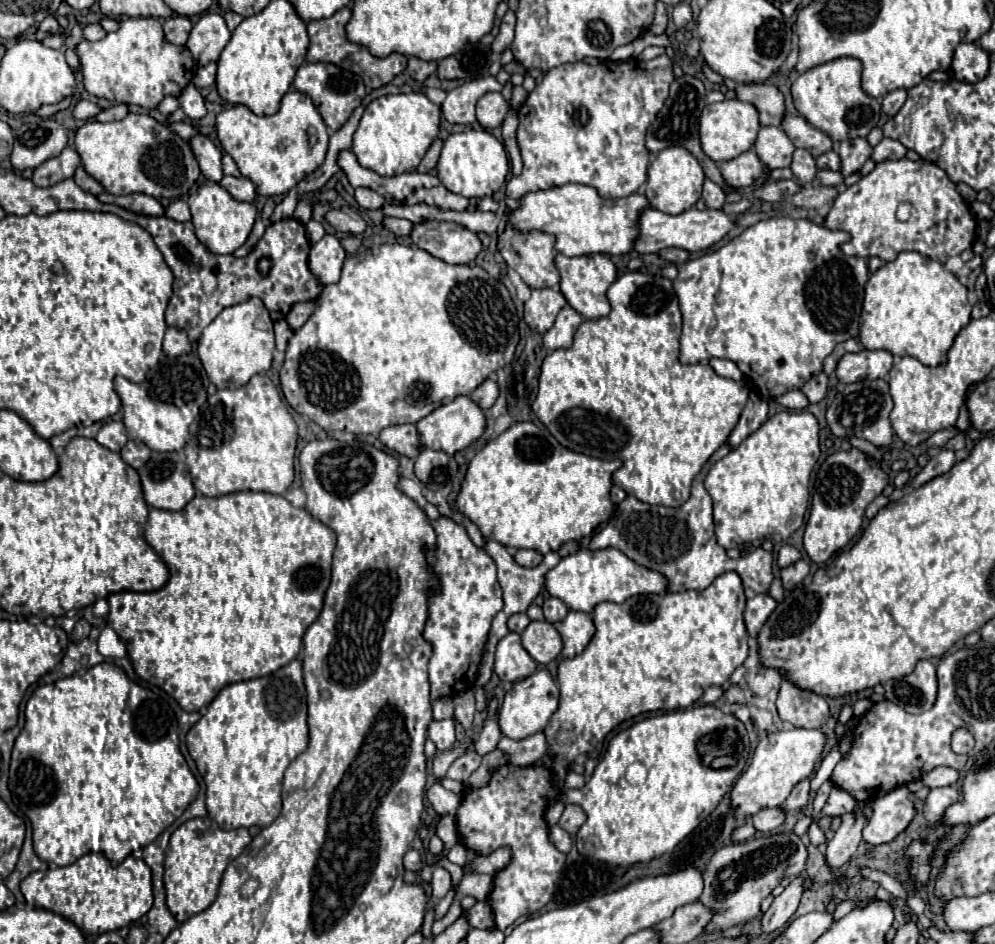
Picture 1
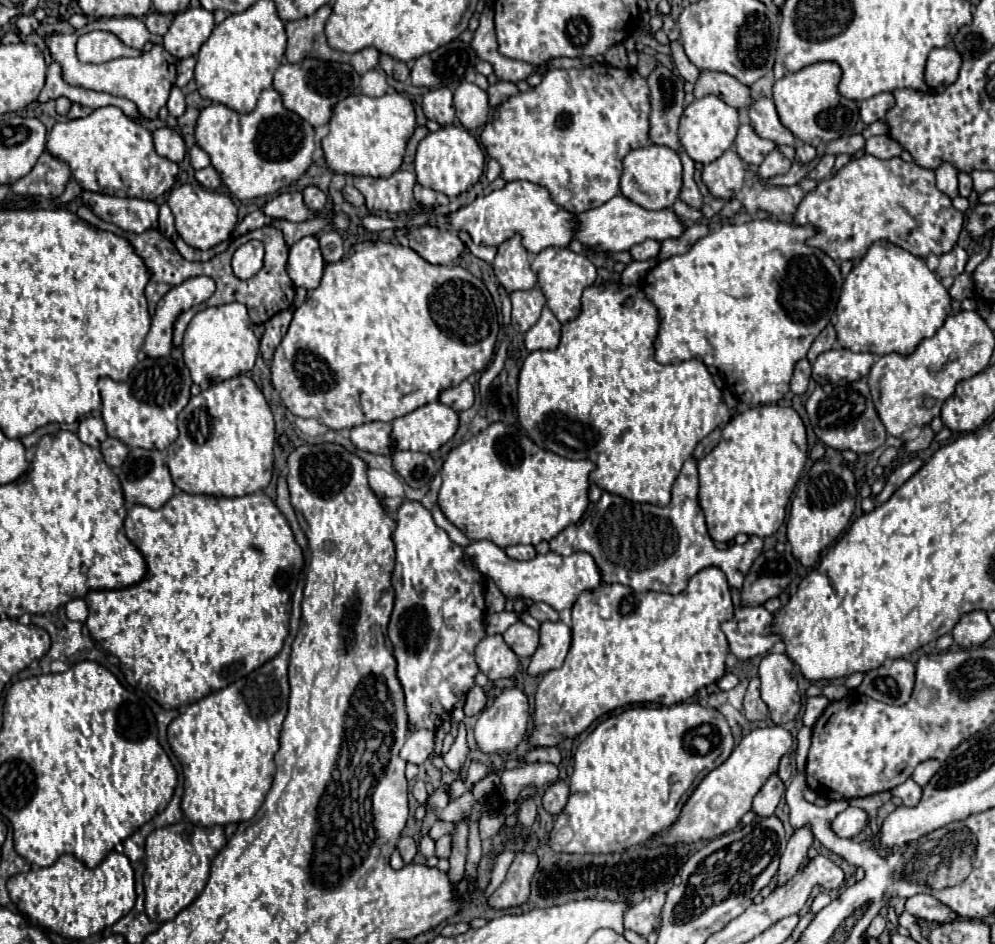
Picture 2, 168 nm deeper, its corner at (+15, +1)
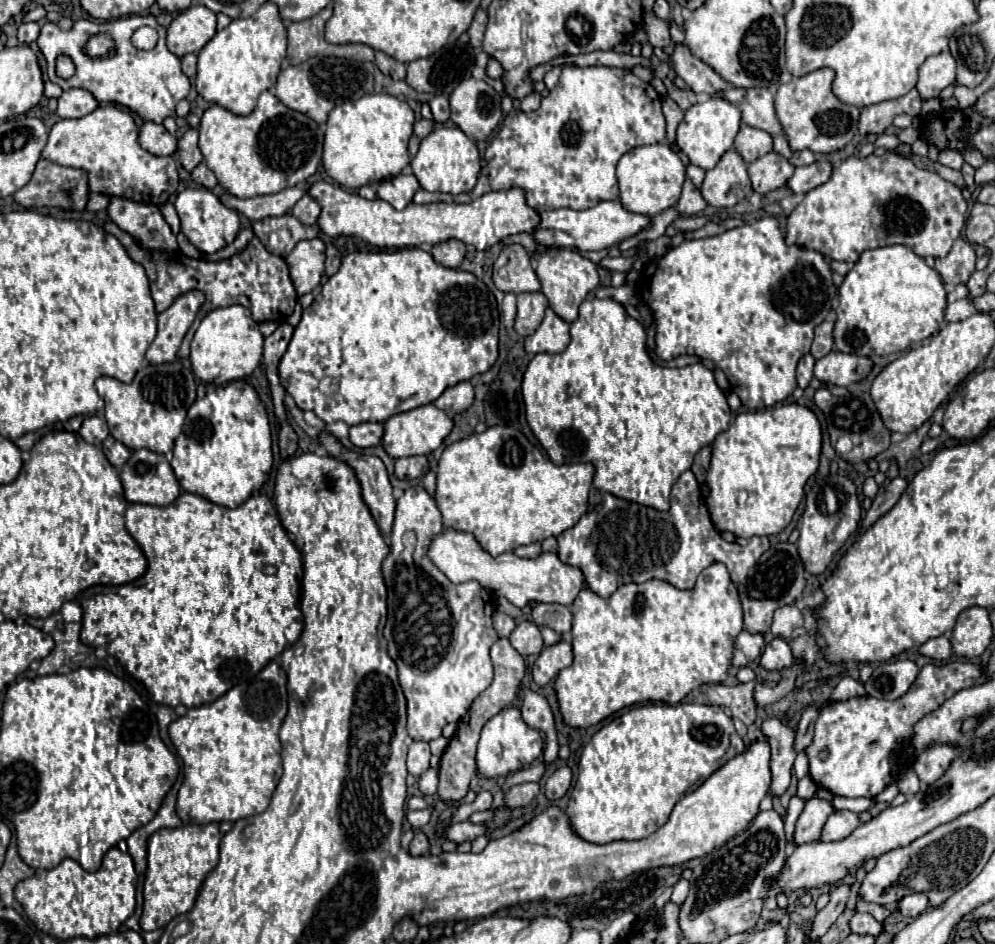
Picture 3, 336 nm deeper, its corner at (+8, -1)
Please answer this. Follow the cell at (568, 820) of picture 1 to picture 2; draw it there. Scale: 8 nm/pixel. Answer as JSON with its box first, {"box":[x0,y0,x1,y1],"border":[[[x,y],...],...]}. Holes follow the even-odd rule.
{"box":[543,779,569,815],"border":[[[557,779],[555,783],[551,783],[545,793],[543,793],[543,807],[551,813],[551,815],[557,815],[565,803],[567,803],[567,795],[569,795],[569,787],[565,781]]]}

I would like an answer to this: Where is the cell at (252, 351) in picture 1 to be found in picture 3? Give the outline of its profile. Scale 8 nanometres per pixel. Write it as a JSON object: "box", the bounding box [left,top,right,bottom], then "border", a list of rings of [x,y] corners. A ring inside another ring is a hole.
{"box":[190,305,264,385],"border":[[[232,305],[232,307],[214,309],[202,319],[192,339],[190,345],[192,369],[196,377],[202,379],[204,383],[226,385],[230,381],[250,375],[260,365],[262,343],[264,337],[258,331],[258,323],[252,319],[252,313],[246,307]]]}

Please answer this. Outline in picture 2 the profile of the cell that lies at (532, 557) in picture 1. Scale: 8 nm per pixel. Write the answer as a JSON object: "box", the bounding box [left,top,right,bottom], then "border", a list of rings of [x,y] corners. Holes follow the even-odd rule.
{"box":[505,545,537,561],"border":[[[511,545],[511,547],[505,549],[505,553],[511,559],[519,559],[519,561],[527,561],[527,559],[533,559],[537,555],[533,545]]]}

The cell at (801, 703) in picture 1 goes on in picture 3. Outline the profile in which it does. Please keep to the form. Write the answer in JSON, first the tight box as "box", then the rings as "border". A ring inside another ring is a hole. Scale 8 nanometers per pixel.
{"box":[760,639,794,671],"border":[[[772,639],[762,657],[760,657],[760,665],[768,671],[784,671],[784,669],[790,669],[794,665],[794,655],[788,647],[788,643],[784,639]]]}

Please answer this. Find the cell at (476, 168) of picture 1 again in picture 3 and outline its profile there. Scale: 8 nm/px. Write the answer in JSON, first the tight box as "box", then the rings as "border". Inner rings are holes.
{"box":[410,125,480,195],"border":[[[442,125],[426,135],[410,165],[416,179],[420,181],[420,187],[426,191],[440,191],[450,195],[470,193],[480,177],[480,153],[476,141],[456,125]]]}

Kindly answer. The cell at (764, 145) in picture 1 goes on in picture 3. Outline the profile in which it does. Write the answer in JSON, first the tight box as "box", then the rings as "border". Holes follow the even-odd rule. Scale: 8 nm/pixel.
{"box":[734,125,772,163],"border":[[[740,125],[740,133],[736,135],[734,147],[746,163],[752,163],[758,157],[772,151],[772,137],[766,131],[760,131],[748,125]]]}

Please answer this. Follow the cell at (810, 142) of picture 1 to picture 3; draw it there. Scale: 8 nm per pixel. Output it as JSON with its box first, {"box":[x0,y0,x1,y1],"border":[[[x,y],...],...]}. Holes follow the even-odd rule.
{"box":[718,87,782,135],"border":[[[732,87],[722,91],[718,97],[724,97],[732,105],[736,105],[742,113],[742,121],[750,127],[762,129],[770,135],[782,135],[782,125],[776,117],[774,95],[768,89],[738,89]]]}

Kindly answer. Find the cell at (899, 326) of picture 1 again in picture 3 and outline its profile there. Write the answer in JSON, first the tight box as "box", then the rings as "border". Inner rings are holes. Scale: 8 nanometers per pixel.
{"box":[834,245,946,357],"border":[[[888,245],[864,251],[838,289],[834,341],[842,353],[888,357],[940,331],[946,309],[946,289],[936,269],[930,269],[910,247]]]}

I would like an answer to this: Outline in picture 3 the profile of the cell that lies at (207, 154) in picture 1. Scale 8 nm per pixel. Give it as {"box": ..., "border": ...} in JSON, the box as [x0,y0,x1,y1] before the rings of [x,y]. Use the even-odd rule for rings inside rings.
{"box":[140,123,178,157],"border":[[[144,123],[140,127],[140,145],[150,151],[152,155],[158,157],[166,157],[166,155],[174,155],[178,149],[178,139],[174,135],[170,135],[164,125],[158,123]]]}

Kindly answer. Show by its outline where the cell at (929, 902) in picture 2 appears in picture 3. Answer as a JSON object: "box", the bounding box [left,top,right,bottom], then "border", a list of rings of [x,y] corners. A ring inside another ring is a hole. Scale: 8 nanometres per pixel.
{"box":[898,893,928,919],"border":[[[912,893],[904,899],[900,899],[898,903],[898,909],[904,917],[910,917],[910,919],[916,919],[920,913],[924,913],[928,909],[928,897],[924,893]]]}

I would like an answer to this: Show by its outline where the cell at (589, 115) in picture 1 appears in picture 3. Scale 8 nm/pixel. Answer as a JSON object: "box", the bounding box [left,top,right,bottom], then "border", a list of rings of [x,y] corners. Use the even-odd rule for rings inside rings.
{"box":[484,67,666,211],"border":[[[564,67],[558,85],[542,99],[540,107],[536,111],[524,113],[524,111],[510,111],[504,117],[504,127],[500,127],[494,135],[492,141],[488,141],[484,159],[488,161],[488,169],[490,169],[490,187],[494,191],[502,191],[502,189],[510,189],[510,187],[522,187],[528,199],[530,207],[536,207],[538,211],[550,211],[550,209],[590,209],[602,201],[612,201],[618,199],[618,179],[616,179],[616,163],[618,159],[628,153],[634,147],[640,145],[654,145],[654,143],[662,143],[662,139],[666,139],[666,119],[662,113],[662,101],[660,95],[644,81],[640,81],[636,75],[632,75],[628,69],[616,69],[616,67]]]}

